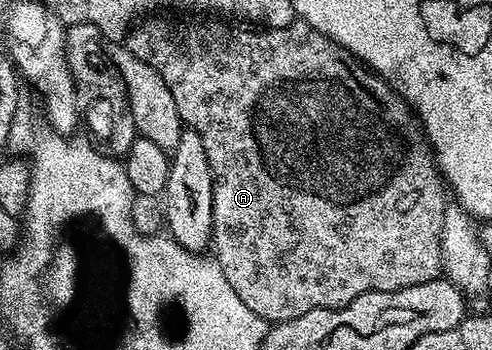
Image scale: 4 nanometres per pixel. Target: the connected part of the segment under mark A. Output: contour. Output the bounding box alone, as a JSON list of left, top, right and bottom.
[124,20,448,324]

